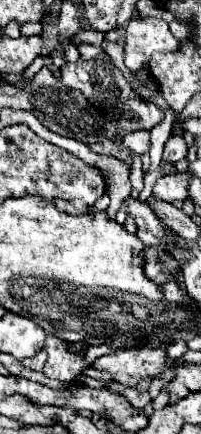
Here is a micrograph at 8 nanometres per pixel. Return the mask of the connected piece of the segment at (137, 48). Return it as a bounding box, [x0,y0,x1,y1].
[125,17,179,71]

